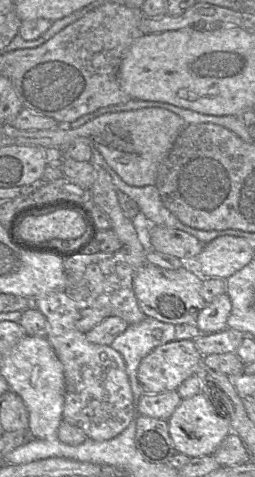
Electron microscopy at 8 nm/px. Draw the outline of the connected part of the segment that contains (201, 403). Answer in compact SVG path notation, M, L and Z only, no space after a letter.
M203 393L183 399L169 418L168 425L175 450L190 458L212 455L227 435L232 432L231 417L227 419L222 417L214 399Z

